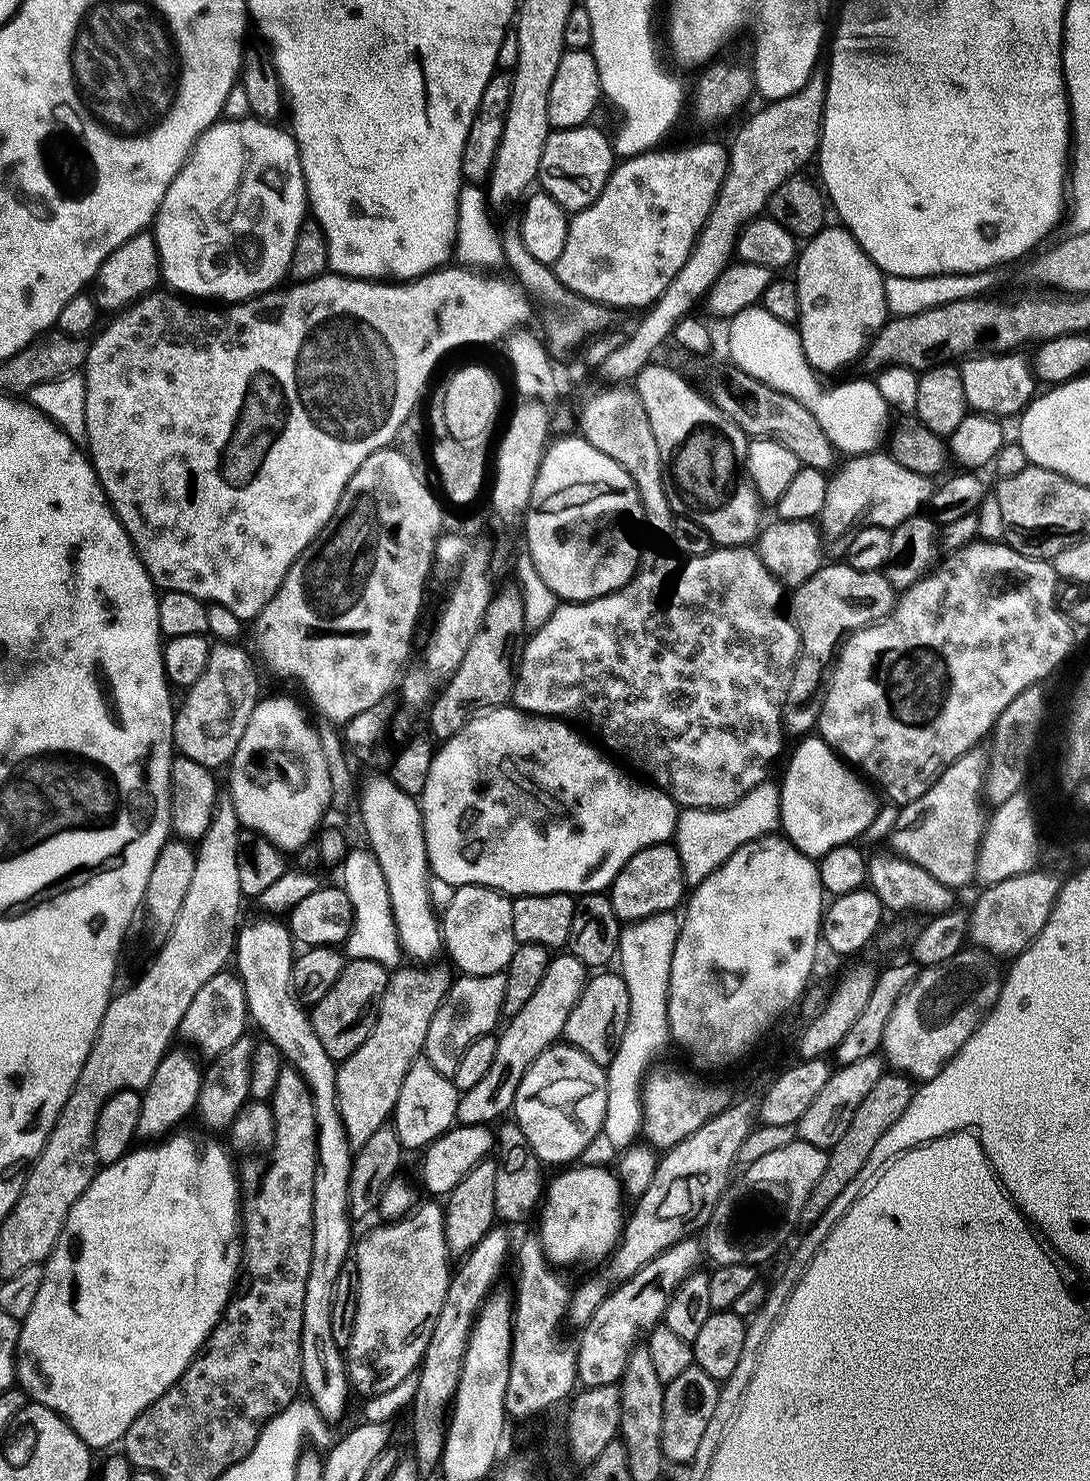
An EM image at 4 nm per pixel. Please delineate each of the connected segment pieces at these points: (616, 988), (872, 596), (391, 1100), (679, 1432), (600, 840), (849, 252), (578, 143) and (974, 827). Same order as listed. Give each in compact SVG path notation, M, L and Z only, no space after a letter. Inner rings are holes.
M608 970L589 979L578 1006L574 1006L574 1014L570 1014L570 1022L566 1022L563 1034L563 1039L571 1047L586 1054L586 1058L605 1070L614 1062L626 1034L626 1026L630 1022L630 990L623 975L613 972Z
M846 562L831 564L829 563L821 568L818 574L814 574L814 578L810 578L810 582L806 582L800 588L795 589L793 596L796 597L793 600L791 597L790 600L790 615L800 630L802 653L797 664L797 670L792 677L791 690L788 692L788 704L785 708L784 722L787 733L796 735L796 738L802 738L813 733L819 725L820 716L824 709L825 697L822 680L824 678L825 681L827 672L833 665L843 640L851 636L852 633L859 632L862 628L870 628L874 624L881 623L889 615L890 605L894 600L892 583L888 581L884 572L854 570Z
M428 966L423 969L425 972L419 972L419 967L410 967L391 973L380 1017L370 1038L349 1060L339 1065L336 1074L342 1126L356 1150L366 1146L366 1142L393 1119L398 1094L402 1094L402 1082L406 1082L406 1074L410 1074L414 1062L423 1057L430 1022L434 1022L434 1014L438 1014L454 983L454 976L444 968Z
M697 1366L690 1367L684 1374L666 1384L662 1418L662 1450L665 1461L669 1465L691 1465L695 1461L698 1450L701 1449L706 1428L718 1408L721 1389L717 1381Z
M505 706L496 709L495 712L485 712L477 716L458 735L447 741L437 751L433 768L426 781L426 788L418 800L420 809L424 813L428 864L431 868L431 875L435 879L448 883L454 889L466 886L493 888L495 892L505 893L512 898L545 896L546 894L566 894L581 898L596 893L607 893L615 879L618 878L619 872L636 854L648 847L667 844L675 837L678 819L676 801L661 792L659 788L649 786L639 779L636 779L637 781L627 780L616 769L617 761L615 759L609 758L599 747L596 749L594 745L587 744L572 728L575 727L571 723L561 722L556 718L529 716L515 707Z
M843 226L825 227L824 231L803 245L795 261L794 279L798 286L798 298L802 302L798 331L805 358L817 374L840 372L865 355L877 332L881 332L890 319L887 304L885 273L862 250L862 246Z
M592 127L553 131L546 142L546 150L542 150L539 187L544 187L541 188L543 195L554 198L554 202L558 202L558 206L562 206L569 214L584 212L594 206L594 202L598 202L618 163L616 149L609 133L607 136Z
M973 748L954 766L948 767L938 783L926 795L918 798L918 802L903 805L899 809L900 817L891 834L890 848L896 856L917 864L951 890L964 888L977 879L977 853L988 823L987 813L984 814L982 806L984 807L984 782L989 763L990 758L985 749Z

